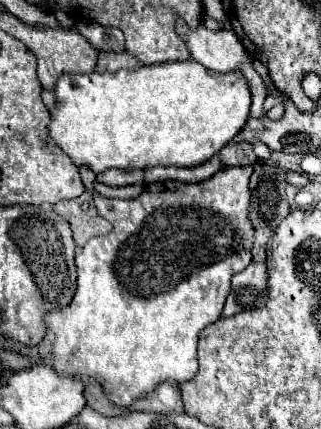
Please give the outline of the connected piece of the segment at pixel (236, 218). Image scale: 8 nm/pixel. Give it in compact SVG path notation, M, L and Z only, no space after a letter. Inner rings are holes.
M230 166L230 168L218 170L212 178L198 182L198 184L176 182L176 180L146 184L144 192L134 200L118 200L118 198L106 198L106 196L94 198L98 214L112 224L112 230L106 236L90 238L86 242L86 246L76 252L76 272L78 272L76 294L66 308L46 314L48 330L54 334L52 356L54 356L54 370L58 374L78 376L86 384L90 382L90 378L98 378L98 382L104 386L110 400L118 406L130 406L136 398L152 392L160 382L178 382L180 384L180 382L192 380L196 376L196 372L198 372L198 360L196 360L198 334L202 328L206 328L208 324L212 324L220 318L226 296L230 292L230 278L236 272L242 272L252 262L250 250L254 244L254 228L250 224L250 210L248 210L250 200L252 200L252 192L248 188L250 174L252 174L252 166Z

